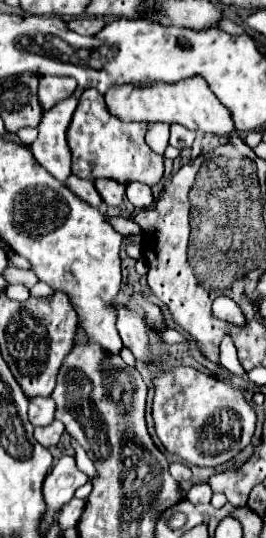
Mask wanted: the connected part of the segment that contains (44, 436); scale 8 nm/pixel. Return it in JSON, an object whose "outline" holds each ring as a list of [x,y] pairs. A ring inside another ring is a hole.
{"outline":[[[53,421],[47,427],[35,427],[34,438],[37,442],[41,442],[41,446],[49,448],[49,446],[57,446],[65,427],[60,421]]]}

